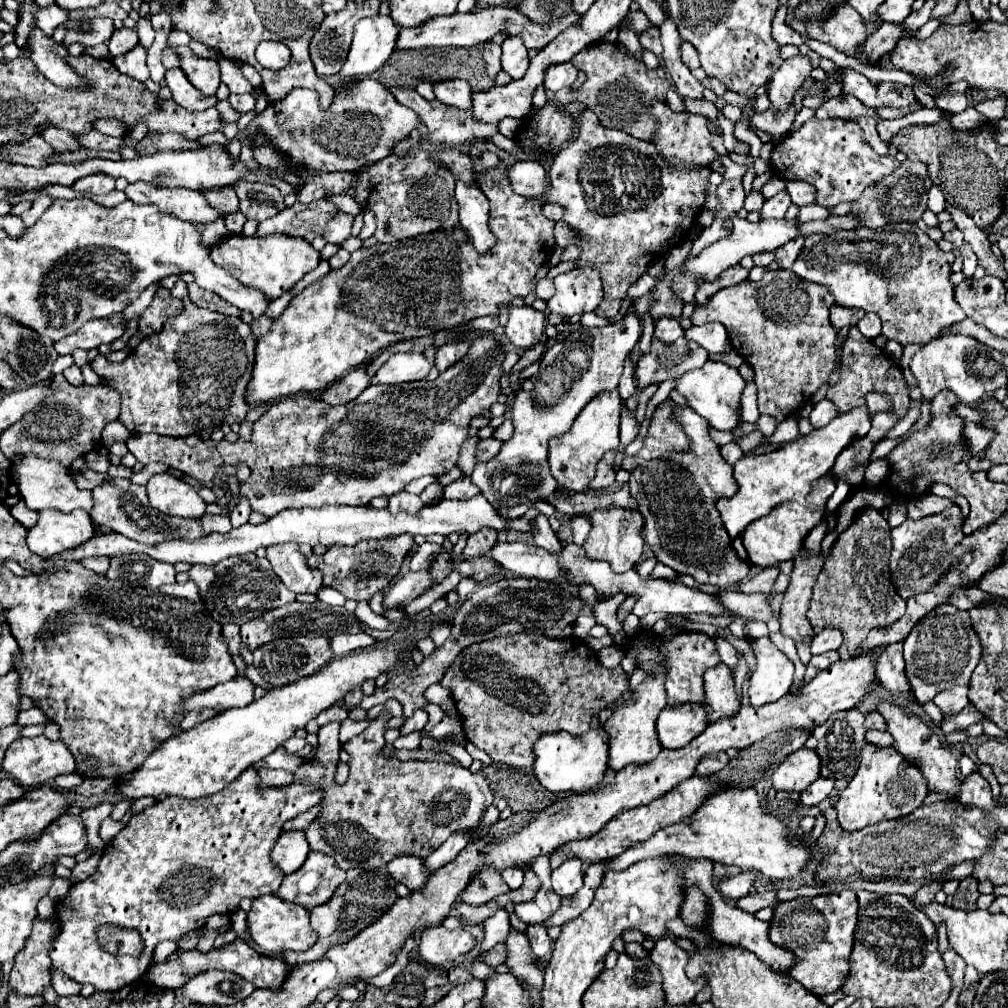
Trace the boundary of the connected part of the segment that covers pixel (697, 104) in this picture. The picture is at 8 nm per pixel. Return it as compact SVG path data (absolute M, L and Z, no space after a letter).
M683 97L682 99L687 112L706 116L713 123L715 133L722 134L722 130L717 120L719 111L712 102L705 99L693 100L687 97Z

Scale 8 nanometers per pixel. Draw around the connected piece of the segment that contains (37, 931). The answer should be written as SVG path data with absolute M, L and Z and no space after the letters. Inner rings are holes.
M36 920L32 934L26 938L24 950L16 954L10 972L10 988L20 996L42 996L50 982L48 946L56 936L58 926L52 920Z

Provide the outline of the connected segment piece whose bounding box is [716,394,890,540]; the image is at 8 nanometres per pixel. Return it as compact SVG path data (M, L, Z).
M868 394L866 402L868 402L868 410L854 408L842 416L836 416L828 426L812 430L808 436L798 436L796 440L768 454L742 456L738 460L738 466L734 466L738 492L732 498L716 500L716 510L720 512L720 518L724 522L726 532L730 534L730 540L736 540L750 522L754 522L760 516L766 516L780 502L794 500L794 498L802 500L810 492L810 482L830 472L840 450L844 450L856 434L864 436L870 430L870 416L874 412L890 410L888 408L890 402L888 398L884 398L884 394Z

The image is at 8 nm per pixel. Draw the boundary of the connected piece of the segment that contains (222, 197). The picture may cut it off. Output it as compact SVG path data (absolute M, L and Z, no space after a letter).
M218 188L218 190L208 190L208 192L202 192L206 202L220 210L222 214L226 212L236 212L238 210L238 196L234 192L234 188Z

